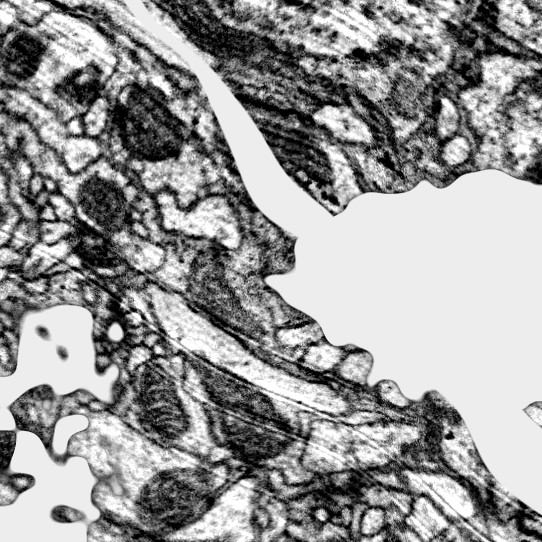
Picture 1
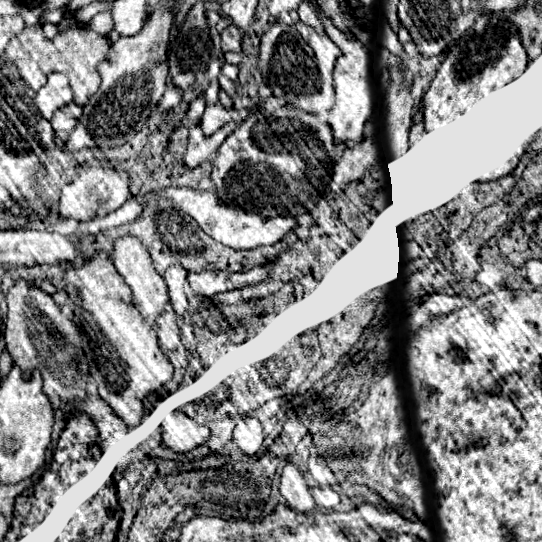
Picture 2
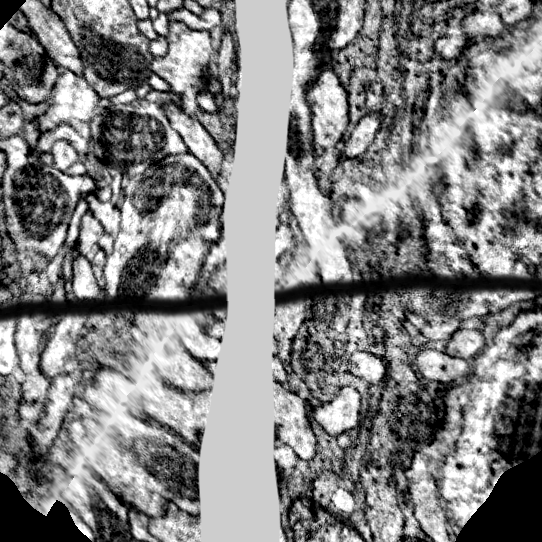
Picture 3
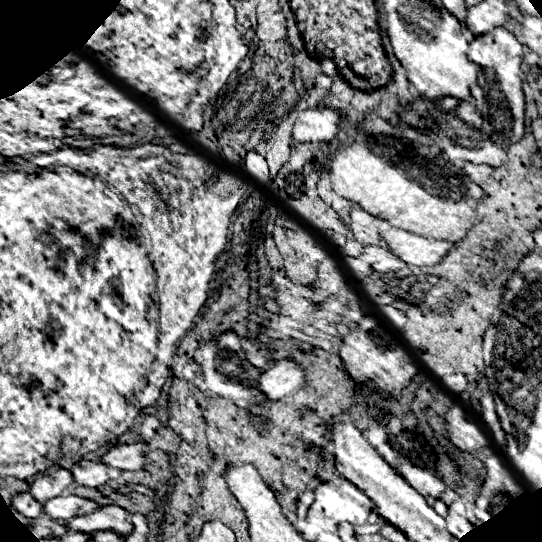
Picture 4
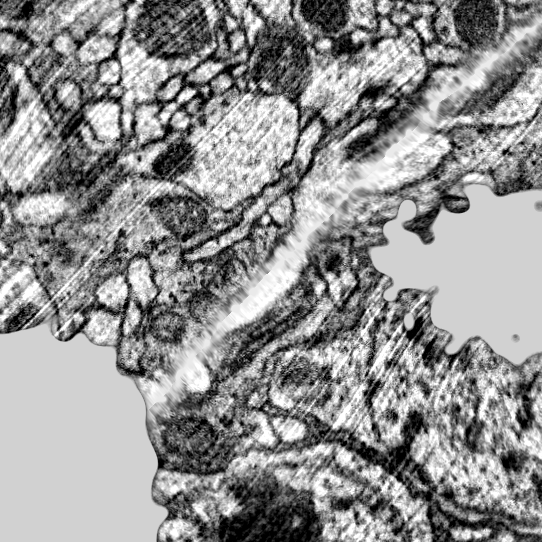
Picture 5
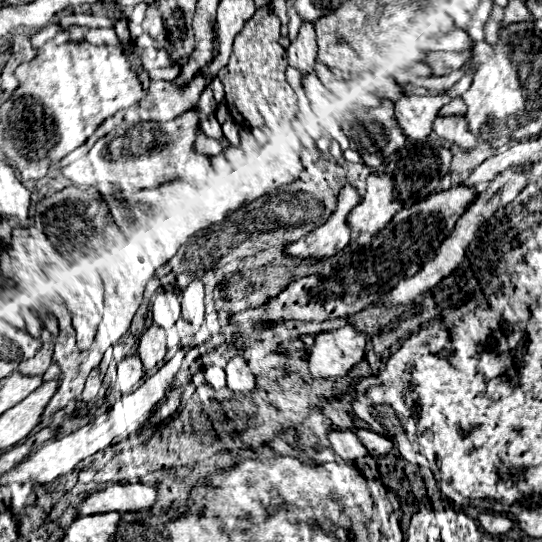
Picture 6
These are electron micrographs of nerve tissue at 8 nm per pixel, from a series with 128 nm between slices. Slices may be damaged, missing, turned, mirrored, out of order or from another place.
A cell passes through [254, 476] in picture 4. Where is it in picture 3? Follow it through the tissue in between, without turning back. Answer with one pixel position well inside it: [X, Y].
[331, 120]

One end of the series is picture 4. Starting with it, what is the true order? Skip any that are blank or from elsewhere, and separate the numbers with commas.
4, 2, 3, 5, 1, 6

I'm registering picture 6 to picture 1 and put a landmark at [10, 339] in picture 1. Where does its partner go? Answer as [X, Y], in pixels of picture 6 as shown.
[227, 0]

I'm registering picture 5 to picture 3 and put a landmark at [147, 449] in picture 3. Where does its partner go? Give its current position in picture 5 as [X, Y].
[18, 289]

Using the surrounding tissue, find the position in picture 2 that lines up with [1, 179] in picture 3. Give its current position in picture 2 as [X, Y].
[173, 9]

